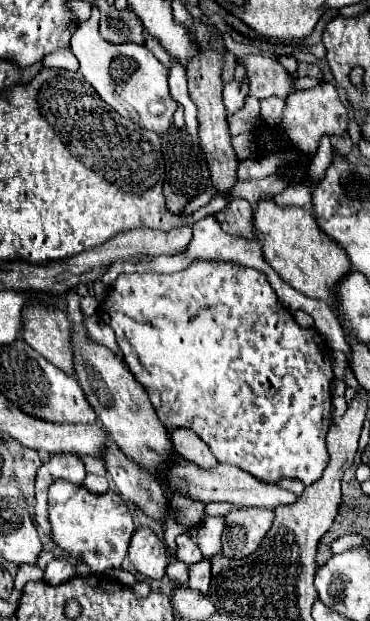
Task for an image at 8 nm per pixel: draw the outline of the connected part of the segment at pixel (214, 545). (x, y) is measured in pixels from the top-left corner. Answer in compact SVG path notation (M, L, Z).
M207 516L201 532L197 534L197 544L203 556L215 556L221 552L221 534L225 530L225 516Z

